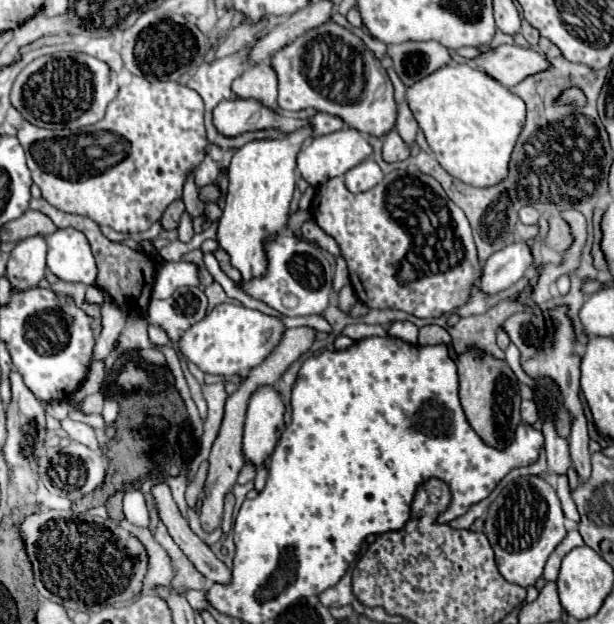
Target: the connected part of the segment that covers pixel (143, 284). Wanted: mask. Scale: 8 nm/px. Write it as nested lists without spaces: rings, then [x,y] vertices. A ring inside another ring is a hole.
[[[32,199],[30,201],[30,209],[36,209],[36,211],[42,211],[44,215],[48,215],[54,225],[58,229],[62,227],[74,227],[78,231],[82,231],[86,237],[88,237],[88,243],[94,251],[94,257],[96,257],[96,265],[98,265],[98,287],[104,287],[108,289],[108,293],[112,295],[114,303],[118,307],[122,307],[124,311],[128,313],[144,313],[146,307],[148,307],[148,301],[150,301],[150,291],[152,291],[152,283],[154,283],[154,275],[156,275],[156,267],[154,267],[154,261],[140,253],[140,251],[134,251],[130,249],[128,245],[122,245],[122,243],[114,243],[110,239],[106,239],[102,233],[100,233],[100,227],[88,219],[88,217],[80,217],[80,215],[70,215],[70,213],[64,213],[56,207],[52,207],[46,199]]]

